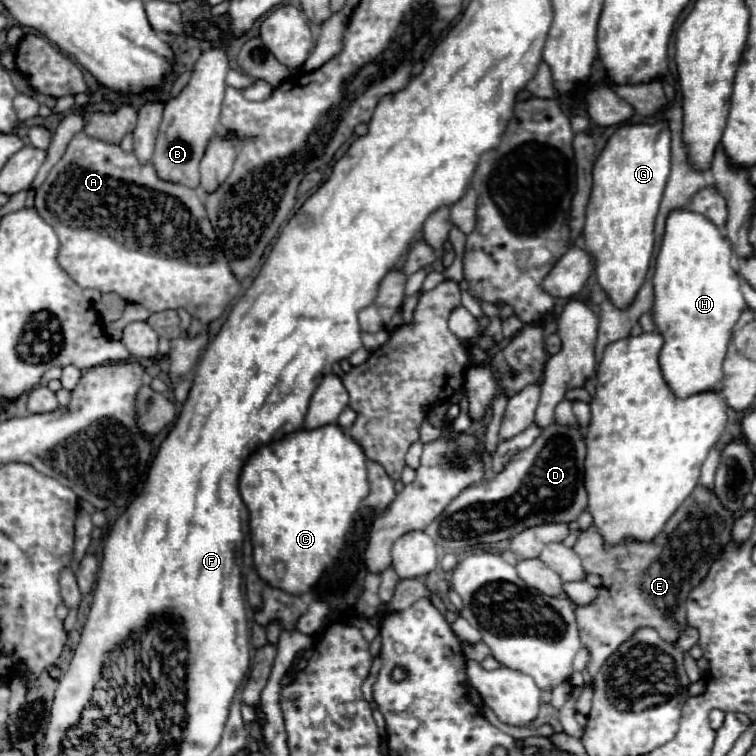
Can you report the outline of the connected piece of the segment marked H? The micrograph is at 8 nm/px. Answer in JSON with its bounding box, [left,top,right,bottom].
[652,209,746,397]

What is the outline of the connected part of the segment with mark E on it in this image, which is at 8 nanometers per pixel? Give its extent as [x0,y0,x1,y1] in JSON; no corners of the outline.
[574,487,732,675]

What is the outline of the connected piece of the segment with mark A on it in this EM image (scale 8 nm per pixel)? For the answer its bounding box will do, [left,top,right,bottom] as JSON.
[34,131,240,325]

